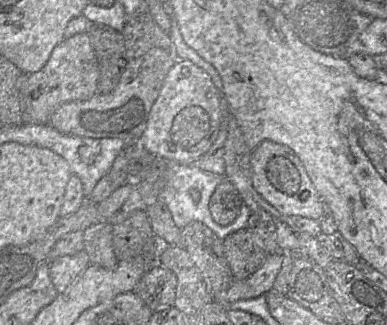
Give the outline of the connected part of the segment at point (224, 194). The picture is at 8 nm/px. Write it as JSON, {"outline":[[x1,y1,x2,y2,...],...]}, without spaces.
{"outline":[[224,177,211,196,211,216,217,224,227,226,237,218,243,203,237,188]]}

